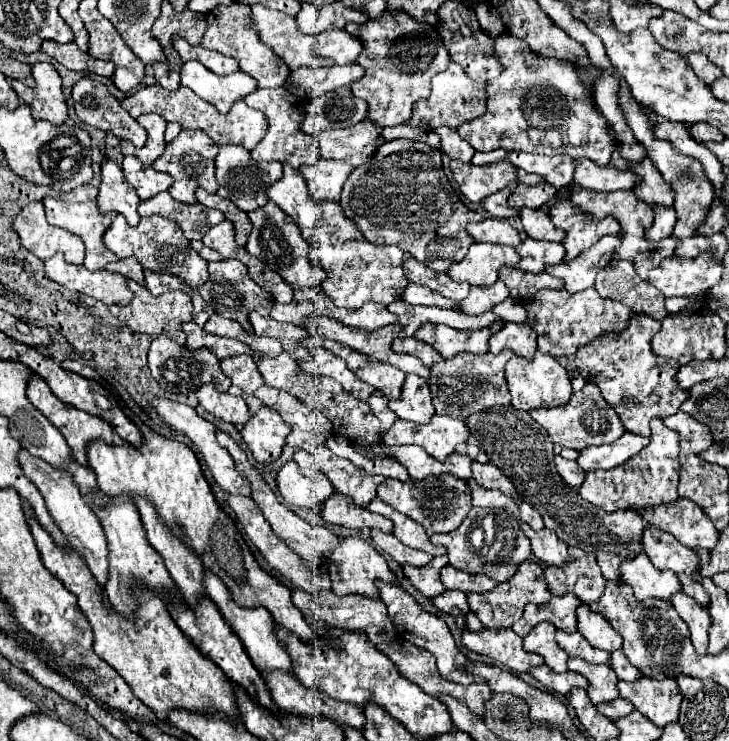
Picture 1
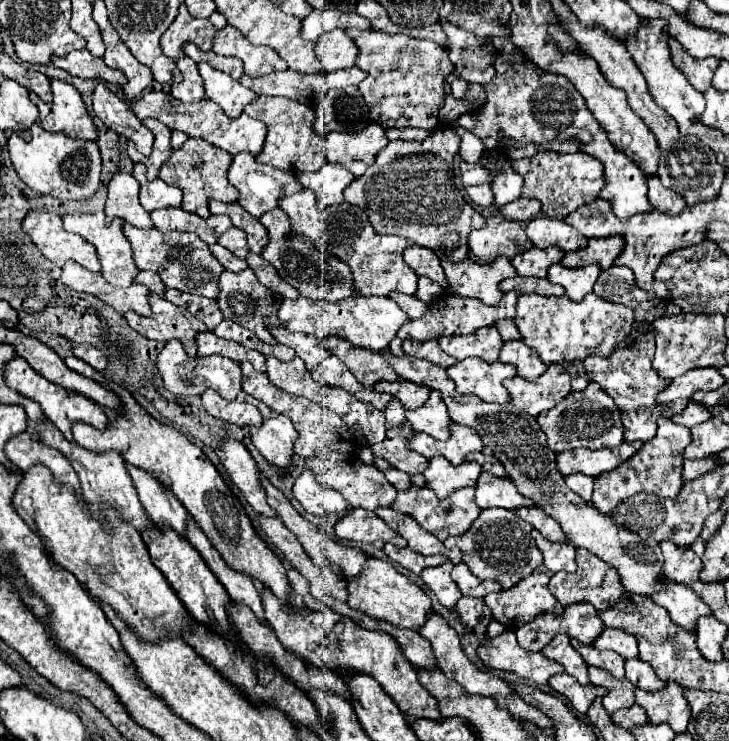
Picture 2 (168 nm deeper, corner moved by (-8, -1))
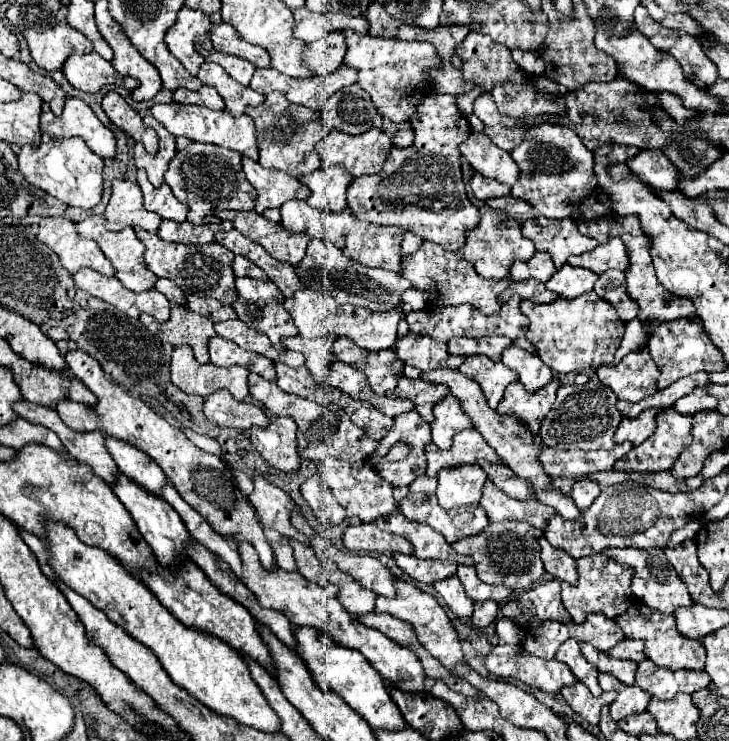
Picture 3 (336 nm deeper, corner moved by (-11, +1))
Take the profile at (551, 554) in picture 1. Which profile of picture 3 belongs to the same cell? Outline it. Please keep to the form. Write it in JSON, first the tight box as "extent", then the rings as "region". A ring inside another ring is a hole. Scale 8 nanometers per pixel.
{"extent":[539,537,577,585],"region":[[[545,537],[539,539],[539,545],[541,545],[541,559],[545,563],[545,571],[559,581],[575,585],[577,583],[575,559],[567,555],[563,549],[555,549]]]}

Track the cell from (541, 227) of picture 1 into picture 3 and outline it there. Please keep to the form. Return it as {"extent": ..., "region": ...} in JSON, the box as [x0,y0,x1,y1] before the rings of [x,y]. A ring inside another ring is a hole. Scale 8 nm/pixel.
{"extent":[523,217,597,269],"region":[[[533,217],[523,221],[523,235],[535,243],[537,251],[551,255],[557,269],[571,255],[583,255],[597,247],[597,241],[579,233],[573,219]]]}

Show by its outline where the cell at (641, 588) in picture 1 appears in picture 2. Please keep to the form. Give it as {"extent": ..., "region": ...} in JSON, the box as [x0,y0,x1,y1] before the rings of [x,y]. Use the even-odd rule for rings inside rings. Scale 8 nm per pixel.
{"extent":[650,577,710,629],"region":[[[668,577],[664,579],[664,589],[660,589],[660,593],[654,593],[650,599],[656,601],[656,605],[664,607],[672,621],[678,623],[684,629],[696,629],[696,619],[702,615],[710,615],[710,607],[696,597],[696,593],[692,593],[692,589],[688,589],[686,585],[680,585],[676,581],[668,581]]]}

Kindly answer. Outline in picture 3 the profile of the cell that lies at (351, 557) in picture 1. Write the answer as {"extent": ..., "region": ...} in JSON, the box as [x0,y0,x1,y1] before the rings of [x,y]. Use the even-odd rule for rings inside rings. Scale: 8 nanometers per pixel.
{"extent":[375,581,465,671],"region":[[[395,581],[397,587],[397,597],[387,599],[387,597],[379,597],[375,603],[375,613],[389,613],[395,615],[407,623],[413,625],[417,639],[421,641],[421,645],[443,663],[443,667],[447,667],[449,671],[455,671],[457,663],[465,663],[463,651],[461,651],[461,643],[457,637],[457,631],[453,627],[453,623],[449,621],[445,609],[437,603],[437,599],[429,593],[423,593],[421,589],[417,589],[413,583],[405,583],[405,581]]]}

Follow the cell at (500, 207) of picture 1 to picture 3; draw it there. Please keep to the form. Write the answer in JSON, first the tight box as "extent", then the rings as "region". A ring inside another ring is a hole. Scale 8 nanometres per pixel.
{"extent":[459,133,519,187],"region":[[[471,133],[469,139],[459,147],[463,157],[469,161],[473,171],[487,175],[499,183],[513,187],[519,179],[519,167],[507,151],[497,147],[485,133]]]}

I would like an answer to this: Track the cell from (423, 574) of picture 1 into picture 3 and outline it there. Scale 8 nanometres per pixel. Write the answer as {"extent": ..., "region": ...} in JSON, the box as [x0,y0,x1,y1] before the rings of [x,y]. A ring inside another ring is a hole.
{"extent":[435,577,473,617],"region":[[[449,577],[443,581],[437,581],[435,591],[445,599],[447,607],[457,613],[457,617],[471,617],[473,615],[473,601],[465,595],[463,585],[459,583],[457,577]]]}

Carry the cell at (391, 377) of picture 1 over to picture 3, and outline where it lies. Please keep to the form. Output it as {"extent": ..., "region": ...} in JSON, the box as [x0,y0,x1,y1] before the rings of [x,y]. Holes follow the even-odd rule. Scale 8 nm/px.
{"extent":[393,377,449,423],"region":[[[401,377],[399,379],[399,385],[397,389],[393,391],[397,397],[407,397],[415,403],[415,409],[417,413],[427,421],[431,423],[433,419],[433,407],[435,403],[439,403],[441,399],[447,397],[449,387],[447,385],[441,385],[441,383],[431,383],[431,381],[425,381],[425,379],[407,379],[407,377]]]}

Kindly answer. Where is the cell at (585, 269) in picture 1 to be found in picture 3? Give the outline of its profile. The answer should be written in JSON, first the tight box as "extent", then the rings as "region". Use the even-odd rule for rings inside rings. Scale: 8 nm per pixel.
{"extent":[545,263,597,299],"region":[[[565,263],[547,283],[545,287],[555,291],[559,297],[565,299],[575,299],[587,291],[593,291],[597,273],[587,271],[587,269],[579,269],[579,267],[571,267],[569,263]]]}

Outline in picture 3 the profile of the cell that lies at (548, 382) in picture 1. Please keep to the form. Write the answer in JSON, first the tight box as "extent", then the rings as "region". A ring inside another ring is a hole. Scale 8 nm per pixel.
{"extent":[497,381,559,435],"region":[[[519,381],[511,383],[505,389],[505,397],[499,403],[497,413],[517,417],[533,435],[537,435],[541,421],[545,419],[545,415],[549,413],[551,405],[555,401],[557,389],[559,389],[557,381],[551,381],[545,389],[541,389],[537,393],[527,393]]]}

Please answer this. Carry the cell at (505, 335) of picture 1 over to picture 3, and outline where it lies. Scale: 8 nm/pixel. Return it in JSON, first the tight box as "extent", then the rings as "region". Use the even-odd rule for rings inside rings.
{"extent":[503,345,551,393],"region":[[[515,345],[503,351],[503,363],[517,371],[519,383],[531,393],[543,389],[551,381],[551,369],[537,355],[531,355]]]}

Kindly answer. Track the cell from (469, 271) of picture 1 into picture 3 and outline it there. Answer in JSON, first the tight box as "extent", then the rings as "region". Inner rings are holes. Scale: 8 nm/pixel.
{"extent":[399,241,511,315],"region":[[[423,241],[419,251],[411,253],[411,255],[401,255],[399,275],[409,279],[415,289],[425,291],[433,305],[461,305],[461,303],[467,303],[467,305],[483,311],[485,315],[491,315],[491,313],[499,311],[499,307],[501,307],[499,295],[511,283],[509,277],[503,279],[503,281],[483,279],[481,275],[477,275],[473,271],[471,263],[457,257],[455,253],[443,251],[443,247],[439,247],[431,241]]]}

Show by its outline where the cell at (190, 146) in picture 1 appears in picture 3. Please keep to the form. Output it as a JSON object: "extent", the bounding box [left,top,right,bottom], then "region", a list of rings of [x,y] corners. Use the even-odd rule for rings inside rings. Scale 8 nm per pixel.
{"extent":[165,143,255,225],"region":[[[191,143],[183,151],[177,151],[165,173],[165,183],[171,187],[173,195],[189,207],[187,221],[195,225],[219,223],[215,211],[251,211],[255,207],[255,189],[243,175],[241,155],[217,145]]]}

